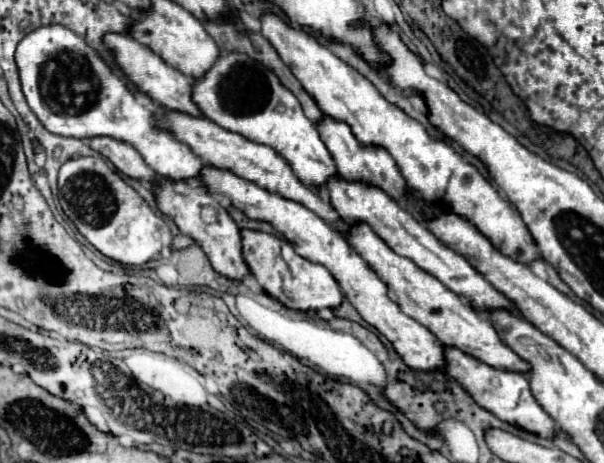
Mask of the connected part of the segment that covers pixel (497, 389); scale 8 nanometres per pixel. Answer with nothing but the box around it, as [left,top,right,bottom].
[445,348,557,438]

